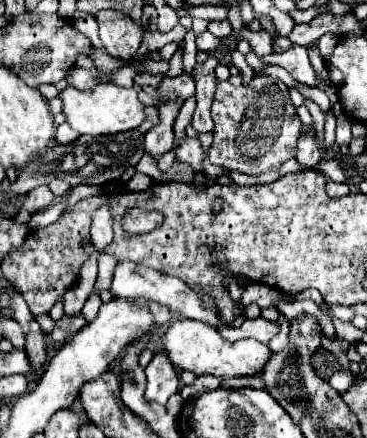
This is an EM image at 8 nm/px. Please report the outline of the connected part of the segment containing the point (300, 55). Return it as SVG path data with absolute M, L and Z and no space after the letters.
M293 44L293 46L287 48L285 52L261 56L261 60L263 60L265 64L279 64L279 66L283 66L297 82L303 82L303 84L307 84L307 86L315 86L315 72L313 72L313 66L311 66L311 62L309 62L307 48L305 48L305 46Z

